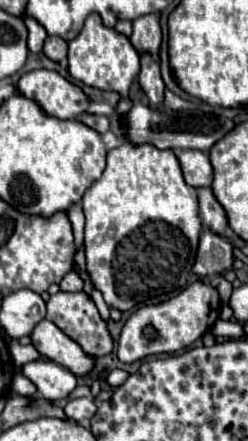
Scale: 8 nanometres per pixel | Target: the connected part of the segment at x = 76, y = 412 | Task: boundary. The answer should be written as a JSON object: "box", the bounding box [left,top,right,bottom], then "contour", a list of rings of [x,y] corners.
{"box":[65,397,97,421],"contour":[[[79,397],[79,399],[71,399],[65,405],[65,415],[73,421],[81,421],[81,419],[91,419],[97,413],[97,405],[91,397]]]}

